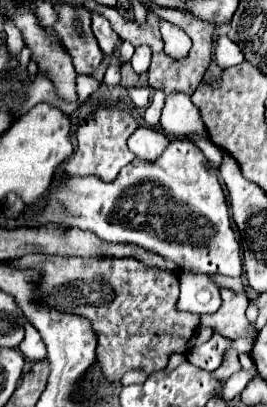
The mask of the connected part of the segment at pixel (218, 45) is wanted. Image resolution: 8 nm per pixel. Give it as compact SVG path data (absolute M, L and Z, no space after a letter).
M216 36L214 42L214 62L226 70L230 66L236 66L244 60L244 54L240 52L240 48L228 38L228 36Z

